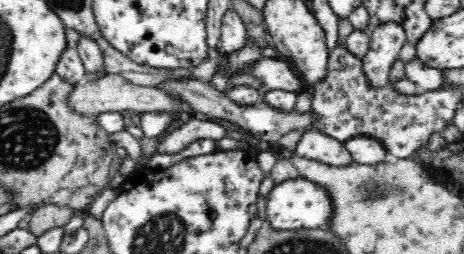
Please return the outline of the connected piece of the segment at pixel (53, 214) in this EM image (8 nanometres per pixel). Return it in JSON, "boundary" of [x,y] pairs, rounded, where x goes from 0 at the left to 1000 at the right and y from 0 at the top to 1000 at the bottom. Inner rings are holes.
{"boundary":[[[108,799],[82,811],[60,862],[65,882],[60,906],[86,933],[108,902],[147,882],[162,839],[164,823],[151,819],[147,803],[129,811],[129,803]]]}

